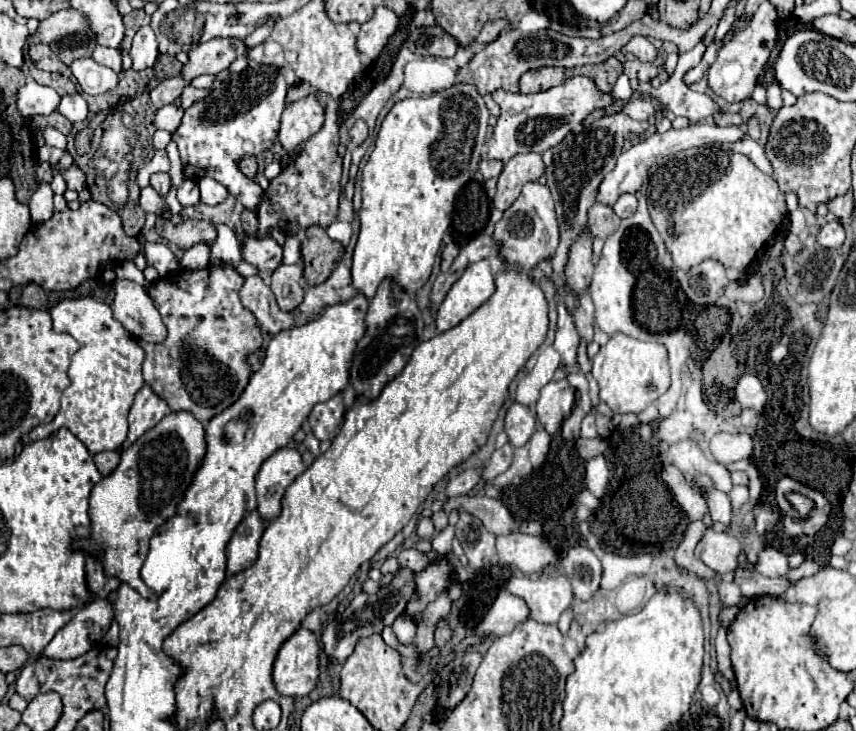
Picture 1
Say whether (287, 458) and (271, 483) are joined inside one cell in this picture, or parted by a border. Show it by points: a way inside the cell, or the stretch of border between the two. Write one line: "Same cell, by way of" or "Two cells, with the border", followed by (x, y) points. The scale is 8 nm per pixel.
Same cell, by way of (275, 475)

